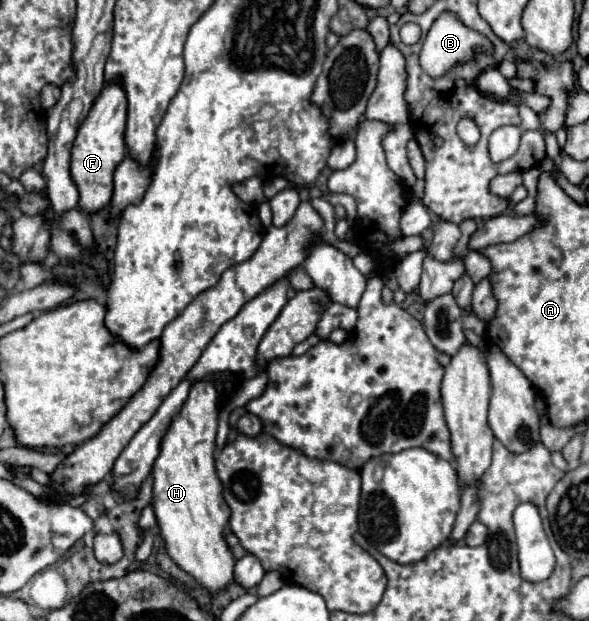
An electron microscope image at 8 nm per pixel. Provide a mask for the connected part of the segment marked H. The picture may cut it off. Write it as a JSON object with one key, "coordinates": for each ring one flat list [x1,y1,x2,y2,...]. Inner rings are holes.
{"coordinates":[[211,376,195,380,191,384,187,400,183,402,181,410,171,420,167,432,161,438,161,452,153,464,153,510,161,536,167,544,167,552,185,572,189,572,199,584,203,584,211,592,223,590,229,582,233,582,235,564,235,558,229,556,229,548,225,548,225,540,221,540,221,532,229,522,229,506,223,500,223,486,215,472,215,434,219,414,217,398,219,394]]}

